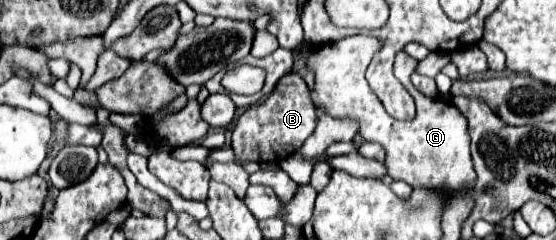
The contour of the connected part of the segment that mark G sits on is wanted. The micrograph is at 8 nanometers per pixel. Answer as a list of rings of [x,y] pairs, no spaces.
[[[354,35],[332,43],[310,45],[306,55],[306,67],[314,73],[314,89],[310,89],[310,97],[316,107],[320,107],[326,115],[336,119],[352,119],[358,123],[358,137],[364,141],[380,143],[386,151],[384,167],[392,179],[402,179],[410,187],[430,187],[436,189],[446,185],[454,191],[462,189],[470,181],[474,181],[476,173],[472,169],[470,159],[470,135],[466,129],[466,119],[458,111],[452,101],[446,99],[430,99],[416,91],[410,83],[410,75],[414,73],[416,59],[398,53],[394,63],[394,77],[406,87],[406,91],[416,101],[416,117],[412,121],[396,121],[392,119],[380,99],[370,89],[364,79],[366,67],[372,61],[372,55],[380,49],[380,41],[370,35]]]

